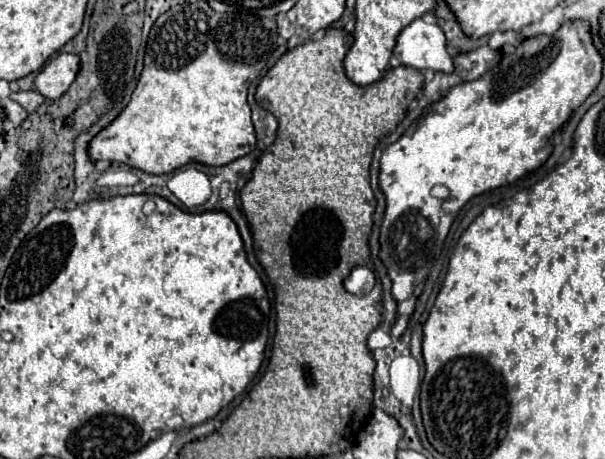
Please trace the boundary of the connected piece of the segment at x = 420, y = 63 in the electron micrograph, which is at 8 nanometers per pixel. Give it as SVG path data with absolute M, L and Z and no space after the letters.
M416 18L398 34L398 44L394 56L410 68L416 70L434 70L452 74L454 62L446 48L446 36L438 24L426 24L422 18Z

